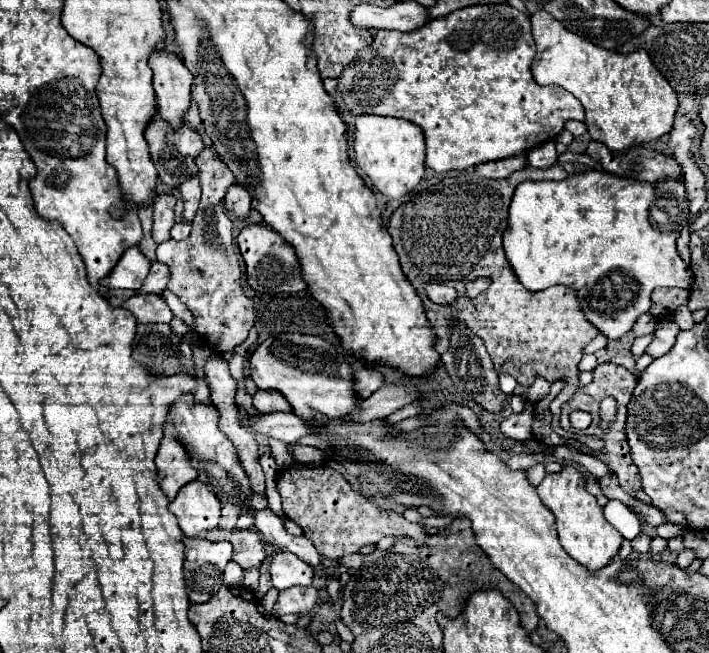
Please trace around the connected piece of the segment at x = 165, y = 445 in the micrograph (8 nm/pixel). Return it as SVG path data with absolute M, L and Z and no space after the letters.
M165 423L165 435L155 457L157 481L161 491L169 501L173 501L179 489L197 479L197 471L189 465L189 455L185 447L173 437L173 423Z

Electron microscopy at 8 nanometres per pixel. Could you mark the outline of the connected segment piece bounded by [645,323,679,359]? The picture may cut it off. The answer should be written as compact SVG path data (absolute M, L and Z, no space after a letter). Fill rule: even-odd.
M663 323L655 329L653 333L653 341L649 343L649 347L645 349L647 355L651 355L653 359L665 355L673 345L675 345L675 337L679 333L679 327L673 323Z

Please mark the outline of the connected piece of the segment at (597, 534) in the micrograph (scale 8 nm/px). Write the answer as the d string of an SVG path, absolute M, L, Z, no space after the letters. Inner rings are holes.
M563 467L559 473L545 475L541 485L537 487L537 495L541 497L543 505L555 515L555 525L559 533L559 541L563 549L583 567L589 571L597 571L605 565L611 563L611 559L619 553L623 537L613 529L605 517L603 509L597 505L595 497L587 493L585 489L585 477L573 469L573 467Z

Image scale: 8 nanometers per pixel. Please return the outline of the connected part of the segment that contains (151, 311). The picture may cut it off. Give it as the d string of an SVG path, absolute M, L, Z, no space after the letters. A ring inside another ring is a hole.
M133 295L131 299L123 301L121 307L131 311L139 323L169 323L173 319L173 311L165 303L165 299L157 295L153 297Z

